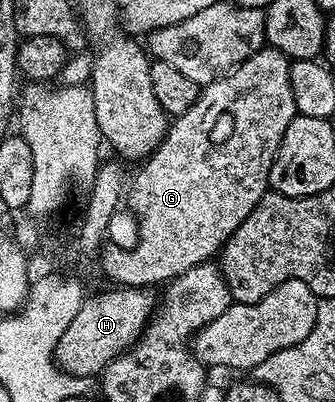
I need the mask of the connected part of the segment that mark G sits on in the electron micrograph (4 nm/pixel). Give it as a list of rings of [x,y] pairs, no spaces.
[[[263,48],[257,50],[251,58],[244,60],[238,66],[234,67],[230,73],[222,78],[216,79],[212,84],[201,87],[196,104],[192,104],[192,108],[188,108],[188,112],[177,115],[169,123],[167,132],[162,138],[161,144],[155,148],[154,153],[141,163],[142,166],[138,170],[138,175],[131,177],[128,182],[128,193],[125,195],[125,205],[130,205],[130,210],[139,218],[138,222],[138,243],[131,250],[121,250],[118,246],[110,246],[106,251],[103,249],[102,254],[102,270],[111,278],[111,283],[118,286],[145,286],[147,288],[158,288],[163,284],[170,282],[176,276],[180,276],[184,272],[188,272],[188,268],[196,268],[196,264],[201,262],[209,262],[221,251],[226,241],[232,236],[232,232],[236,232],[236,228],[240,228],[240,224],[244,224],[244,220],[248,216],[248,212],[252,212],[252,208],[256,208],[256,204],[268,192],[270,185],[270,169],[274,163],[274,157],[278,154],[278,149],[282,143],[284,132],[288,132],[288,124],[292,124],[292,120],[298,114],[296,108],[296,100],[292,96],[292,80],[290,79],[290,63],[291,60],[273,48]]]

